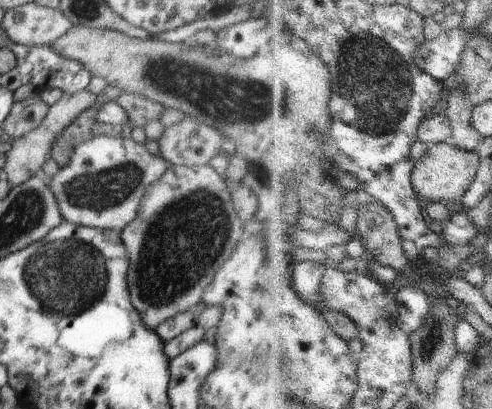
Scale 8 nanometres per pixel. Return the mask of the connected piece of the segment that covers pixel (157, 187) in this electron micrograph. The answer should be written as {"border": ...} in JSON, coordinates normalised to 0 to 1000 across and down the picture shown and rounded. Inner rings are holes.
{"border":[[[427,401],[402,408],[346,403],[317,450],[297,457],[295,472],[272,540],[248,560],[246,584],[264,638],[256,667],[264,736],[293,795],[315,807],[331,785],[396,756],[415,709],[435,687],[437,670],[463,638],[508,553],[480,526],[470,465]]]}

